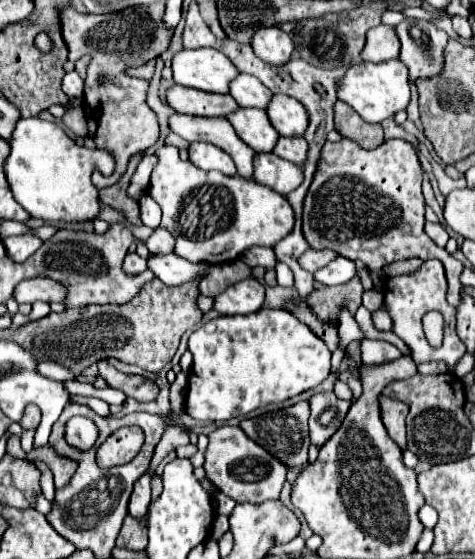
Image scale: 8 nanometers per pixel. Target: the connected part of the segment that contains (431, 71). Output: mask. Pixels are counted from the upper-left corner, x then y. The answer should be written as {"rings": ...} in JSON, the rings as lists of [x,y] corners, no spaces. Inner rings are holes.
{"rings":[[[405,19],[395,27],[401,39],[401,55],[399,59],[409,69],[409,83],[417,83],[419,79],[437,77],[443,71],[445,63],[445,45],[449,35],[429,21]]]}

